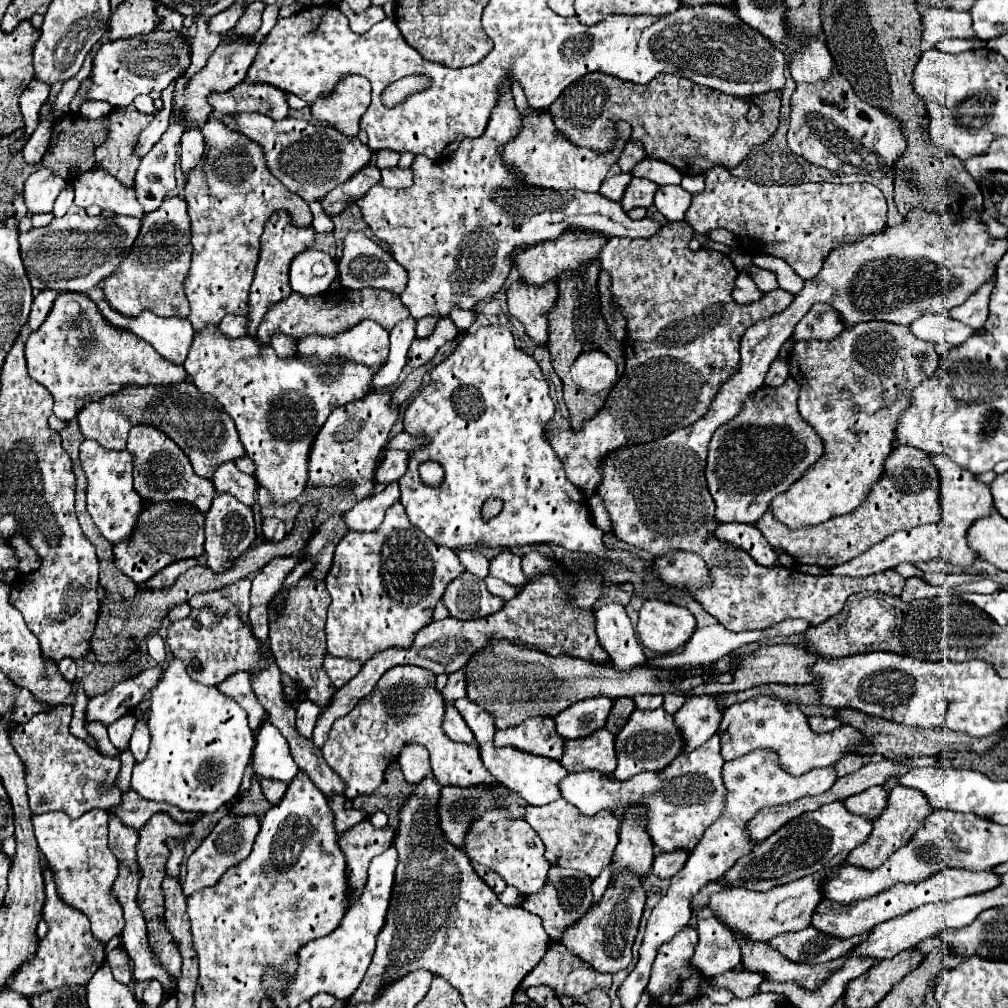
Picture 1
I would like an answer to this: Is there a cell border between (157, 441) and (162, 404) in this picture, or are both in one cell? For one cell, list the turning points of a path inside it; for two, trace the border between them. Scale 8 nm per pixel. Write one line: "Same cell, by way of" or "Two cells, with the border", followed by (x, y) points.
Two cells, with the border (127, 450), (127, 438), (132, 427), (136, 425), (149, 425), (165, 433), (182, 448), (182, 451), (190, 460), (196, 475), (212, 478)

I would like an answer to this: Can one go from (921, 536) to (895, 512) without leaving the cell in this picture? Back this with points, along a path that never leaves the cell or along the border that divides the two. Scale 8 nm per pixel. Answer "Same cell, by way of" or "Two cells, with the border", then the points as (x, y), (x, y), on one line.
Two cells, with the border (874, 547), (878, 543), (884, 542), (884, 539), (887, 539), (894, 533), (906, 533), (919, 526), (938, 523), (941, 519), (940, 500)

